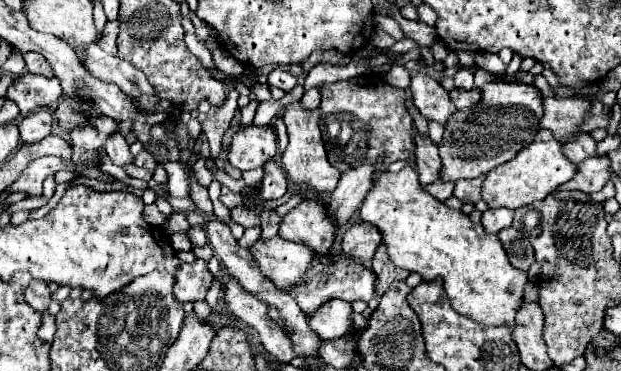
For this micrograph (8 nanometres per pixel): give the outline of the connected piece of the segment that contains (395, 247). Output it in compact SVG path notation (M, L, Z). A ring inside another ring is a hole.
M404 167L398 173L376 169L376 175L360 217L380 229L392 263L418 273L424 281L440 277L450 305L460 315L480 325L508 325L514 329L516 313L524 303L528 275L512 267L498 237L488 235L480 223L472 223L464 213L428 195L414 167Z

